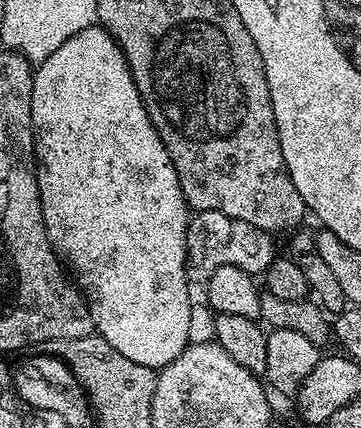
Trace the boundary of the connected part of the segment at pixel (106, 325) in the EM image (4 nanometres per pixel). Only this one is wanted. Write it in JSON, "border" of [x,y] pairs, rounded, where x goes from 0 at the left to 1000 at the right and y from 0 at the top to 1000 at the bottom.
{"border":[[[260,58],[227,72],[211,72],[194,91],[175,96],[175,105],[163,105],[163,114],[152,114],[152,124],[141,124],[141,133],[100,150],[86,199],[86,283],[91,285],[102,439],[114,453],[114,505],[125,542],[147,584],[158,591],[158,603],[188,626],[211,668],[241,692],[266,780],[285,785],[296,806],[307,806],[307,815],[330,815],[330,825],[341,825],[341,834],[355,834],[360,843],[385,843],[385,853],[407,853],[427,862],[463,855],[526,806],[524,771],[535,708],[529,696],[524,699],[524,661],[512,654],[512,647],[518,650],[512,565],[521,563],[529,486],[512,474],[496,414],[485,404],[485,386],[474,386],[474,367],[463,367],[463,348],[429,292],[418,292],[418,273],[363,180],[363,161],[330,105],[302,84],[288,63]]]}

